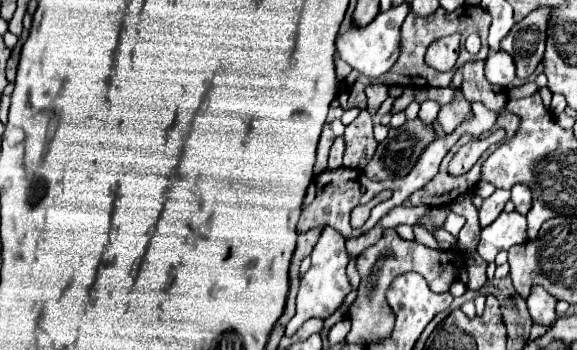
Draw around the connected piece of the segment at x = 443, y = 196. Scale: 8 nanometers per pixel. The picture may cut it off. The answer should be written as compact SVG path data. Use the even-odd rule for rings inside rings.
M490 146L482 154L482 158L476 162L476 166L468 174L458 176L458 178L454 178L454 176L450 176L446 172L446 166L450 162L448 156L446 156L444 162L442 162L442 168L438 172L438 176L428 186L416 190L410 196L410 204L412 206L420 206L420 204L424 204L424 206L450 206L458 196L462 196L462 194L466 194L466 192L470 192L470 190L476 188L476 184L480 182L480 174L482 174L482 162L494 152L494 148L496 146Z

